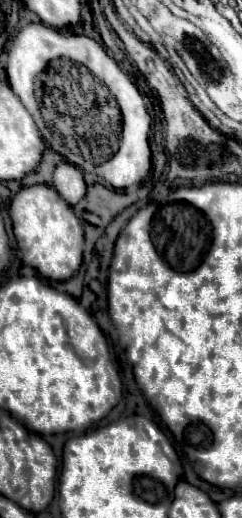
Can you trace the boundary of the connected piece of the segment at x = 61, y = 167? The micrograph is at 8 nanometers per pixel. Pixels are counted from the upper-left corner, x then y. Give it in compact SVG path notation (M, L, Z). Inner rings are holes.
M59 163L53 175L53 187L69 203L75 205L85 197L85 181L81 169L71 163Z

